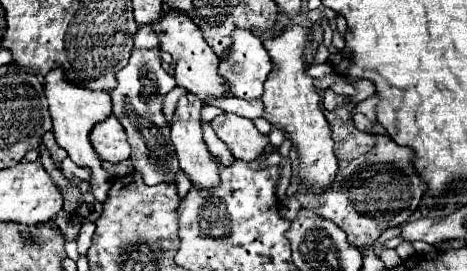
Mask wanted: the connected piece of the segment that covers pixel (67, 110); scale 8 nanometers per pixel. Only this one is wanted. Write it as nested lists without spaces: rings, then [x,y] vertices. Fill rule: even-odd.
[[[55,68],[45,76],[45,94],[49,100],[49,112],[53,118],[53,132],[55,132],[55,140],[57,144],[67,150],[69,158],[81,166],[81,168],[89,168],[91,178],[89,178],[89,188],[95,196],[97,202],[105,202],[109,188],[113,184],[113,176],[103,170],[101,166],[101,158],[97,156],[97,152],[93,150],[91,142],[89,142],[89,132],[93,130],[95,124],[107,120],[113,112],[111,112],[111,94],[109,92],[93,92],[93,90],[83,90],[79,86],[73,86],[71,82],[67,82],[63,78],[63,70]]]

